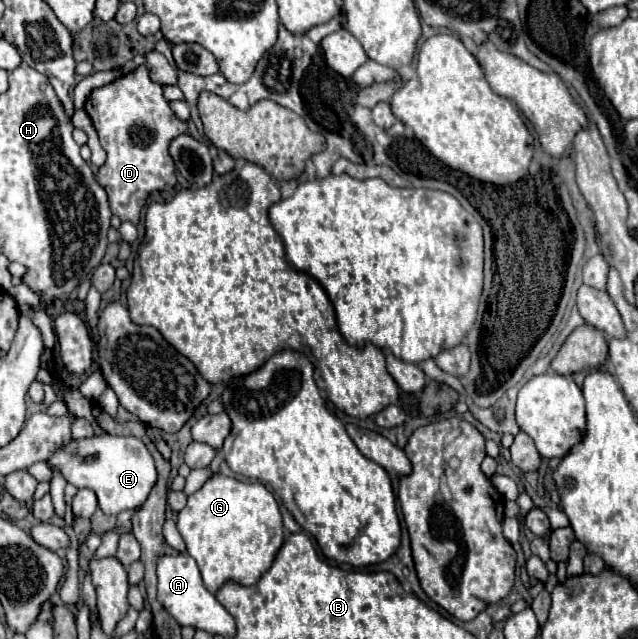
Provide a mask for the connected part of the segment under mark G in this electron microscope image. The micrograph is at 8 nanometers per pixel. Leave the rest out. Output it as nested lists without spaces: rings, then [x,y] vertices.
[[[214,473],[196,493],[188,497],[186,507],[176,517],[176,527],[184,537],[186,553],[196,559],[202,581],[210,593],[216,593],[218,587],[228,579],[240,585],[254,585],[272,565],[274,555],[284,543],[282,515],[274,495],[262,483],[244,483],[234,477],[224,477],[222,473]]]

